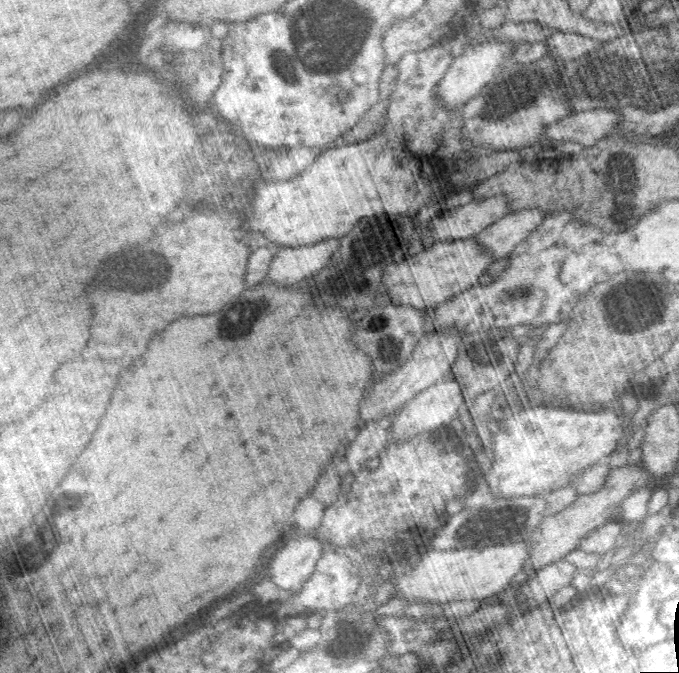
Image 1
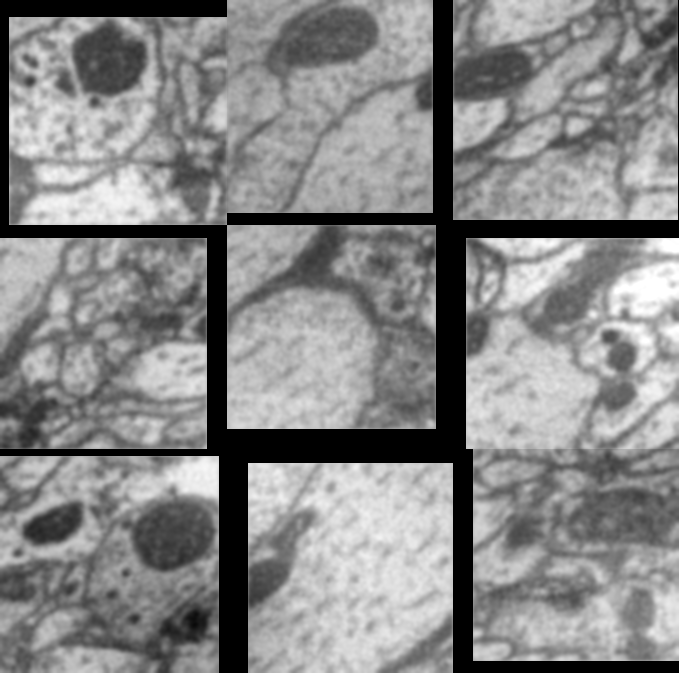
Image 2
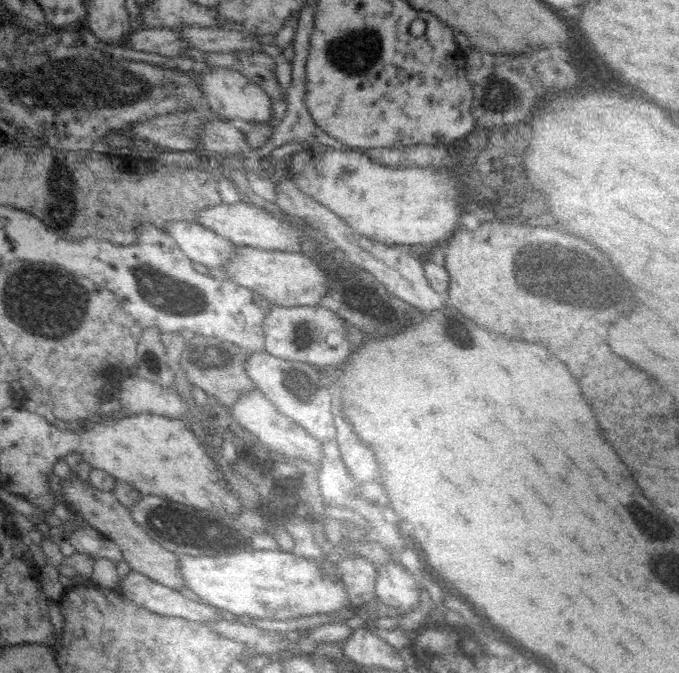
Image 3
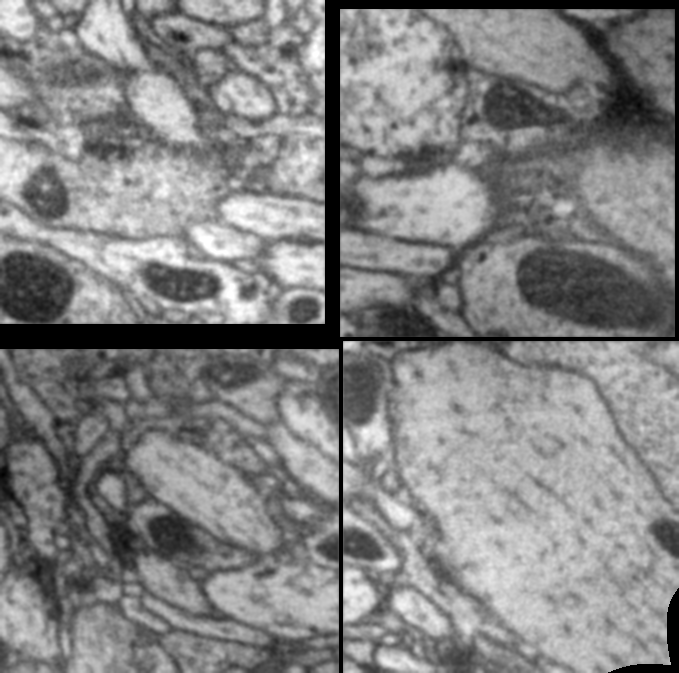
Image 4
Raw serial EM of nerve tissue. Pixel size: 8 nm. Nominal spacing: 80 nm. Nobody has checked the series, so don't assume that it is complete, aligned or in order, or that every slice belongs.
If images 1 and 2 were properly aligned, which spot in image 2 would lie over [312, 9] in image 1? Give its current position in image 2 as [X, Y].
[94, 26]

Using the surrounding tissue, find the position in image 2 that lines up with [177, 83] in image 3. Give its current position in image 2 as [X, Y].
[521, 519]

